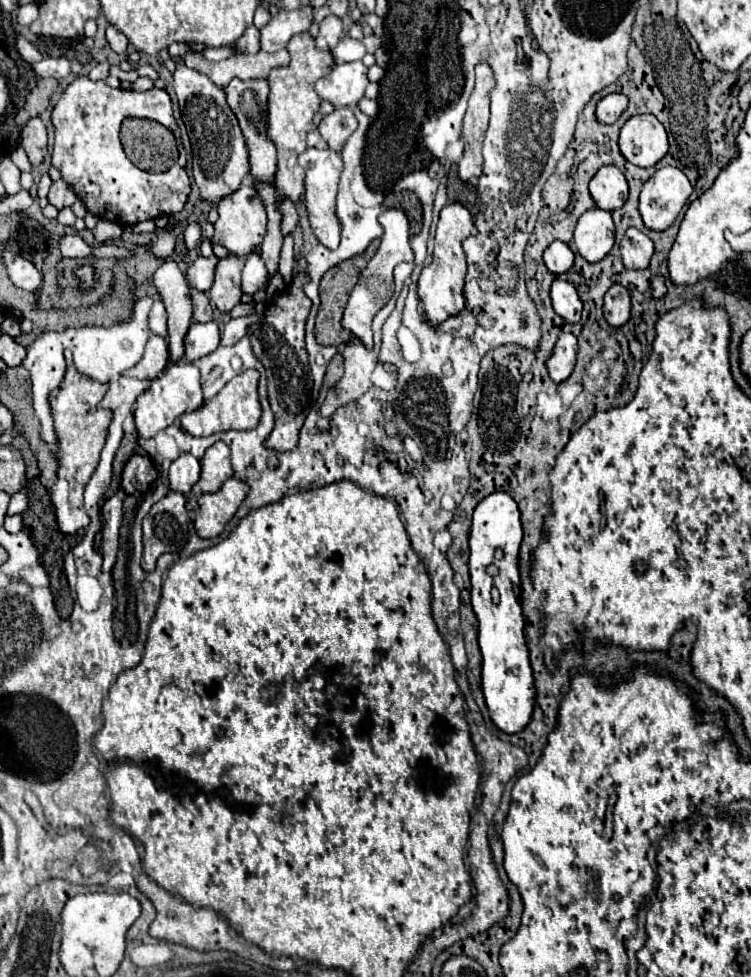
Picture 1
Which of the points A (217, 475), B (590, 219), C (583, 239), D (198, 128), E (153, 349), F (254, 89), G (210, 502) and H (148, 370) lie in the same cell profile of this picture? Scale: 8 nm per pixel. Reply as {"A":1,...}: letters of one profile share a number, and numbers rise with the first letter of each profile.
{"A":1,"B":2,"C":2,"D":3,"E":4,"F":5,"G":6,"H":4}

